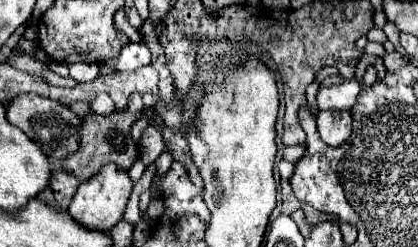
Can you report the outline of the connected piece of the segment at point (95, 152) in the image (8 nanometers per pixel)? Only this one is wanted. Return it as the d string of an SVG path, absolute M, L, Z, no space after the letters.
M132 93L130 95L130 101L128 101L128 109L124 113L112 113L112 115L98 115L98 113L92 113L84 119L84 125L82 125L82 143L80 143L80 149L78 153L70 155L66 161L64 161L64 167L74 173L78 179L86 181L90 179L94 173L98 173L98 169L104 165L104 163L118 163L120 167L124 169L130 169L134 165L134 161L138 159L138 149L136 149L136 143L130 139L130 125L140 117L144 109L144 103L142 103L142 95L140 93Z

